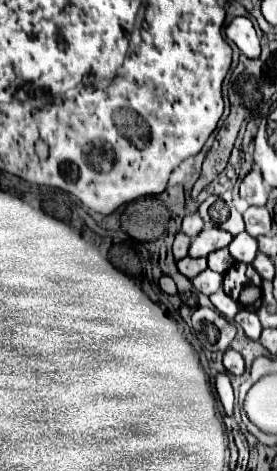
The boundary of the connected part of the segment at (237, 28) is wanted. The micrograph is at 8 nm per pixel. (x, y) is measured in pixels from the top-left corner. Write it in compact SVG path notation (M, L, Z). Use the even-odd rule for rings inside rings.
M237 16L231 20L231 24L225 28L225 36L237 44L241 54L247 58L257 58L261 54L261 42L259 36L247 16Z

